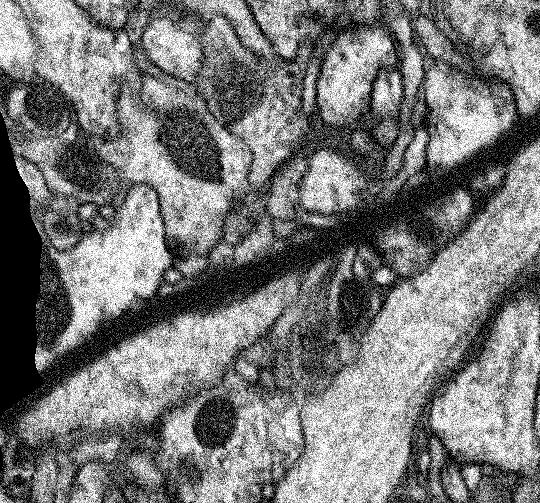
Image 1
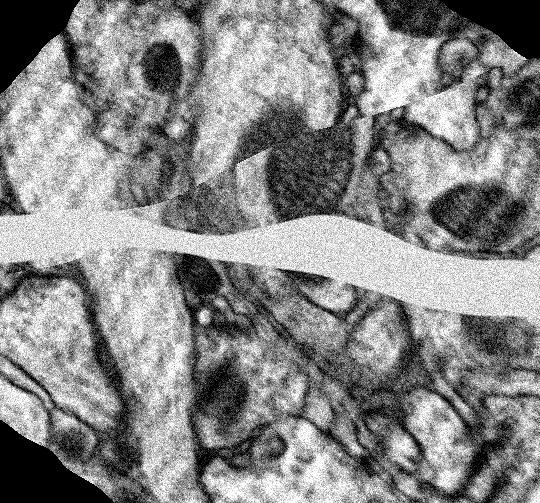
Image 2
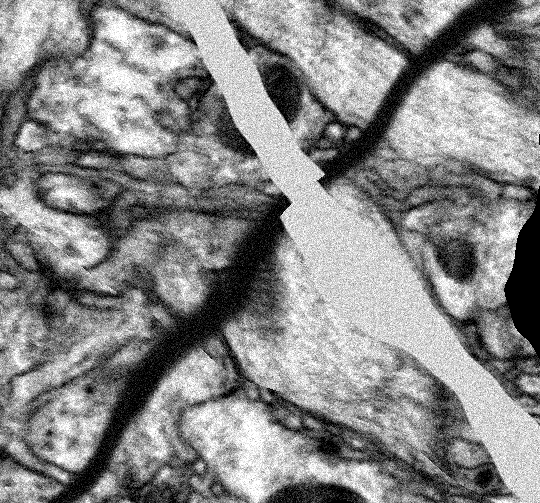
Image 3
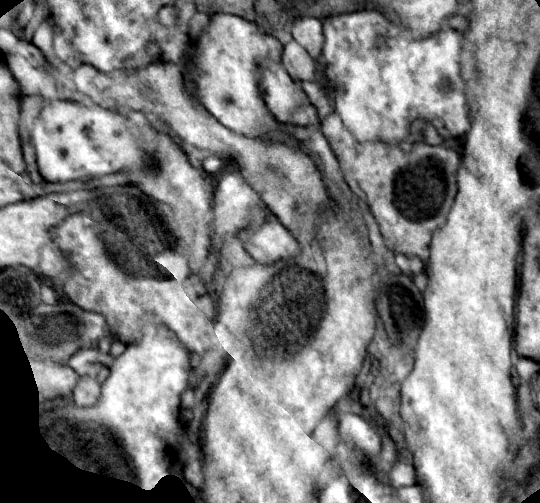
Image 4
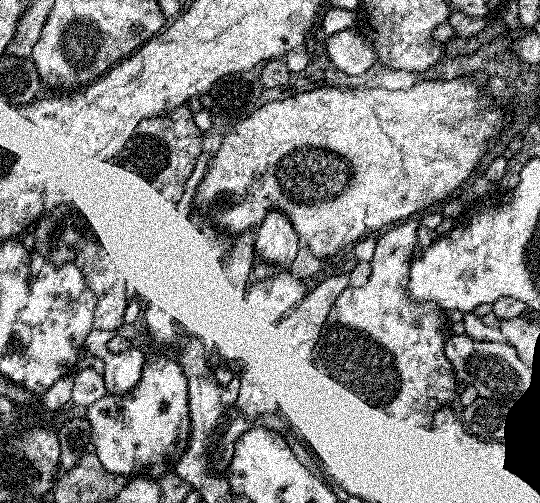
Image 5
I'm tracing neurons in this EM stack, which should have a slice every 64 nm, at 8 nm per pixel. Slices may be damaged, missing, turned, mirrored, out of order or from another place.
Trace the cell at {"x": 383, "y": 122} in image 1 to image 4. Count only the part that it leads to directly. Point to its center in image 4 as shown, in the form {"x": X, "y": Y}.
{"x": 303, "y": 116}

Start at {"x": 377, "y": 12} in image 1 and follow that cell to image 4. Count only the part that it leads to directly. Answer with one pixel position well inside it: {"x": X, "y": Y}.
{"x": 199, "y": 21}

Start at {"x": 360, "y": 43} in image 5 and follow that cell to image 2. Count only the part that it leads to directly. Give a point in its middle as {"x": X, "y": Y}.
{"x": 173, "y": 129}

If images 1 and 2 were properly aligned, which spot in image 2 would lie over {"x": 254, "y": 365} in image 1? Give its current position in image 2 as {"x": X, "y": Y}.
{"x": 176, "y": 143}

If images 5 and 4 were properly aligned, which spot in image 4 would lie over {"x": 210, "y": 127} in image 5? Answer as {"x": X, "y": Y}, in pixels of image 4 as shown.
{"x": 394, "y": 263}

